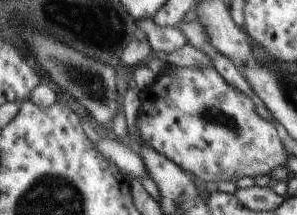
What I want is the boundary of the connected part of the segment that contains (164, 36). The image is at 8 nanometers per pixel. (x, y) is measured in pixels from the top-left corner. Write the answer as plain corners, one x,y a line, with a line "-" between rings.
139,18
133,20
148,40
148,44
156,52
169,53
186,43
185,36
176,27
159,27
152,19

